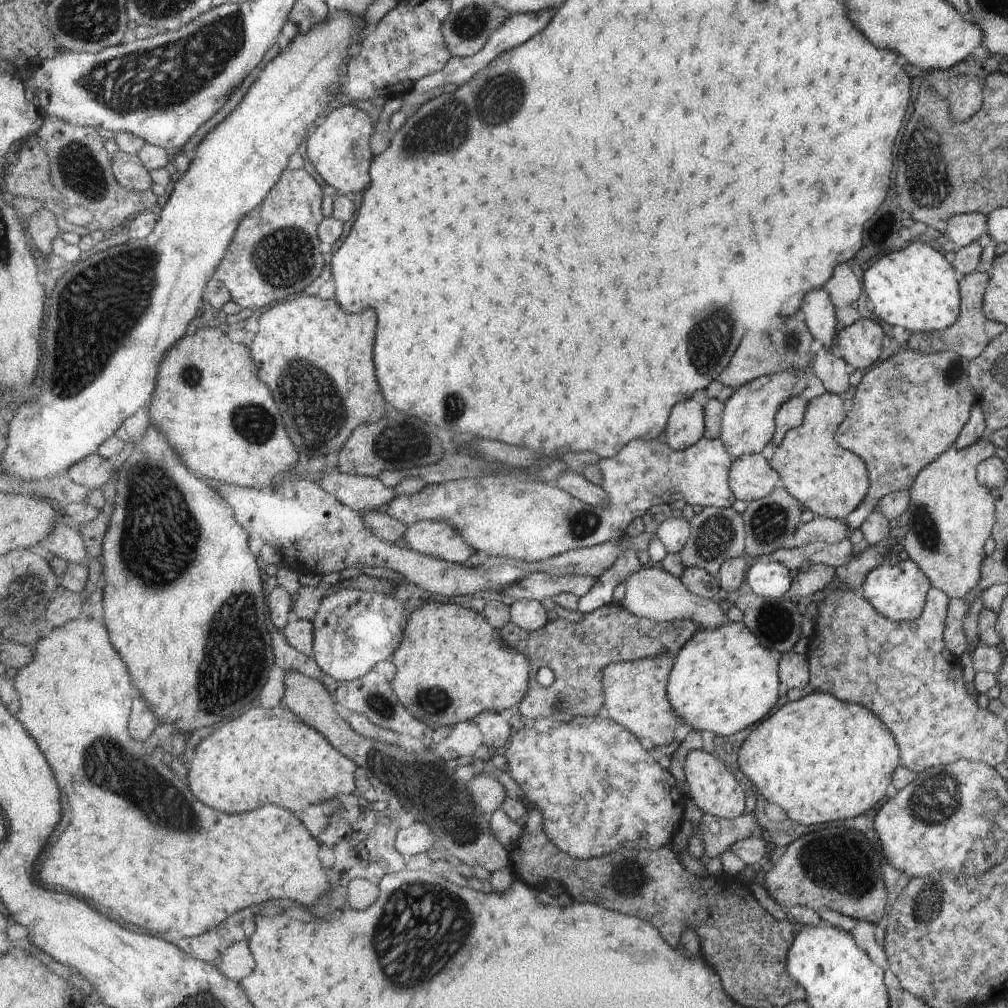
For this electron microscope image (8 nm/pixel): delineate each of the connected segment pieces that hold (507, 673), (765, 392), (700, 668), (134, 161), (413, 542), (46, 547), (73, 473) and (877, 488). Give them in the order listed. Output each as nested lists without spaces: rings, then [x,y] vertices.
[[[425,602],[416,611],[409,614],[409,620],[406,624],[406,631],[403,635],[402,643],[397,651],[394,652],[393,663],[396,667],[395,678],[390,681],[391,686],[397,692],[399,700],[407,708],[411,708],[411,714],[419,716],[419,720],[429,724],[433,728],[454,727],[456,724],[467,721],[475,722],[476,718],[482,714],[483,711],[491,712],[505,712],[507,708],[520,705],[526,694],[531,688],[531,666],[530,660],[526,654],[514,649],[506,643],[506,640],[501,636],[497,630],[482,614],[471,609],[465,609],[458,604],[439,603],[439,602]]]
[[[783,371],[775,374],[760,376],[750,383],[742,384],[734,389],[733,394],[724,402],[722,412],[721,441],[725,452],[731,460],[739,459],[743,455],[759,453],[770,442],[774,431],[774,416],[780,404],[793,396],[799,397],[805,387],[807,372]]]
[[[727,620],[720,627],[703,629],[693,635],[676,655],[674,670],[670,674],[668,696],[675,712],[695,731],[707,730],[715,737],[728,737],[739,730],[757,724],[771,710],[777,700],[778,660],[780,653],[765,648],[742,623]]]
[[[119,150],[112,155],[112,168],[117,180],[125,188],[140,194],[153,186],[153,177],[138,155]]]
[[[441,521],[410,524],[403,539],[407,548],[453,564],[465,564],[476,552],[451,525]]]
[[[66,517],[57,520],[51,534],[39,544],[39,550],[62,556],[70,563],[83,564],[87,558],[85,541],[81,533],[67,525]]]
[[[99,453],[80,460],[65,472],[77,484],[93,489],[103,490],[104,486],[115,476],[116,469],[108,458]]]
[[[903,348],[898,350],[896,353],[892,354],[890,357],[882,362],[879,362],[875,368],[871,368],[866,372],[859,381],[859,384],[854,390],[854,395],[852,396],[851,411],[847,412],[845,418],[839,423],[839,426],[834,430],[835,442],[845,450],[856,454],[865,465],[868,472],[868,489],[863,497],[863,500],[857,505],[855,510],[852,510],[845,518],[844,522],[848,526],[849,530],[859,528],[863,520],[867,518],[867,515],[871,513],[875,505],[878,504],[879,499],[886,494],[897,492],[897,491],[907,491],[909,490],[916,474],[932,460],[938,454],[941,454],[944,450],[947,450],[952,446],[954,440],[957,438],[961,427],[967,422],[969,407],[973,405],[974,396],[972,388],[968,383],[968,374],[966,373],[968,367],[968,360],[964,359],[962,356],[955,354],[953,351],[941,351],[938,353],[923,354],[917,351],[912,351],[911,349]]]

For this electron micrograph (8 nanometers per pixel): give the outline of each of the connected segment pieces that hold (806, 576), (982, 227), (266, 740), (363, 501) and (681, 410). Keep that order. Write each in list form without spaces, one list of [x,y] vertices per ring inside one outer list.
[[[812,564],[808,570],[799,570],[794,577],[789,590],[794,596],[809,596],[816,590],[823,590],[833,585],[834,569],[822,564]]]
[[[963,213],[960,215],[951,215],[946,220],[946,231],[948,242],[946,245],[950,248],[961,248],[977,241],[986,234],[986,215],[981,213]]]
[[[260,706],[250,709],[237,720],[231,720],[197,747],[195,758],[190,764],[188,784],[199,800],[221,812],[241,814],[268,804],[279,804],[296,814],[308,806],[336,798],[339,794],[357,794],[358,770],[359,766],[353,759],[339,752],[323,733],[303,722],[287,706],[274,709]]]
[[[337,469],[317,483],[336,496],[343,505],[357,512],[381,508],[383,504],[389,505],[395,497],[399,497],[395,490],[384,485],[379,478],[348,475]]]
[[[689,399],[674,406],[666,428],[667,444],[676,451],[692,447],[704,431],[702,406]]]

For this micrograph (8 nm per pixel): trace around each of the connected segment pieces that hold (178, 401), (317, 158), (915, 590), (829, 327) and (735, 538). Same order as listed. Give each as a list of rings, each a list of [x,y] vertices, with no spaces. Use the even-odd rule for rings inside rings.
[[[203,327],[192,336],[184,336],[166,354],[148,416],[149,422],[158,427],[174,451],[179,452],[181,460],[195,472],[215,478],[213,482],[265,488],[283,471],[289,472],[295,464],[303,461],[283,426],[283,416],[273,400],[271,388],[259,378],[250,347],[233,342],[219,327]],[[233,422],[245,432],[233,432]]]
[[[342,101],[337,103],[320,121],[317,128],[312,130],[312,132],[307,136],[306,153],[308,154],[311,164],[315,166],[316,171],[333,188],[336,188],[344,195],[353,196],[356,192],[365,190],[372,181],[370,170],[374,156],[371,154],[371,146],[369,146],[371,134],[373,134],[373,124],[371,124],[371,118],[369,118],[367,111],[357,108],[354,103]]]
[[[906,559],[898,561],[893,566],[889,565],[887,560],[883,561],[865,575],[859,590],[861,596],[875,609],[875,612],[887,620],[902,623],[914,621],[921,614],[929,587],[930,582],[917,568],[917,565]]]
[[[821,288],[806,292],[800,310],[803,312],[802,321],[809,331],[813,344],[815,340],[819,340],[822,344],[820,348],[830,351],[837,321],[826,291]]]
[[[703,507],[703,510],[691,519],[690,537],[679,555],[685,567],[703,569],[716,578],[721,564],[730,558],[742,558],[744,548],[744,524],[740,513],[730,507]]]

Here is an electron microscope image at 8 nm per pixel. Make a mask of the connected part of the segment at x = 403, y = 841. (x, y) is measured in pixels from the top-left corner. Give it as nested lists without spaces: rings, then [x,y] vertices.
[[[419,820],[406,829],[400,829],[396,836],[396,847],[405,857],[427,852],[435,846],[438,846],[437,838],[431,827]]]

